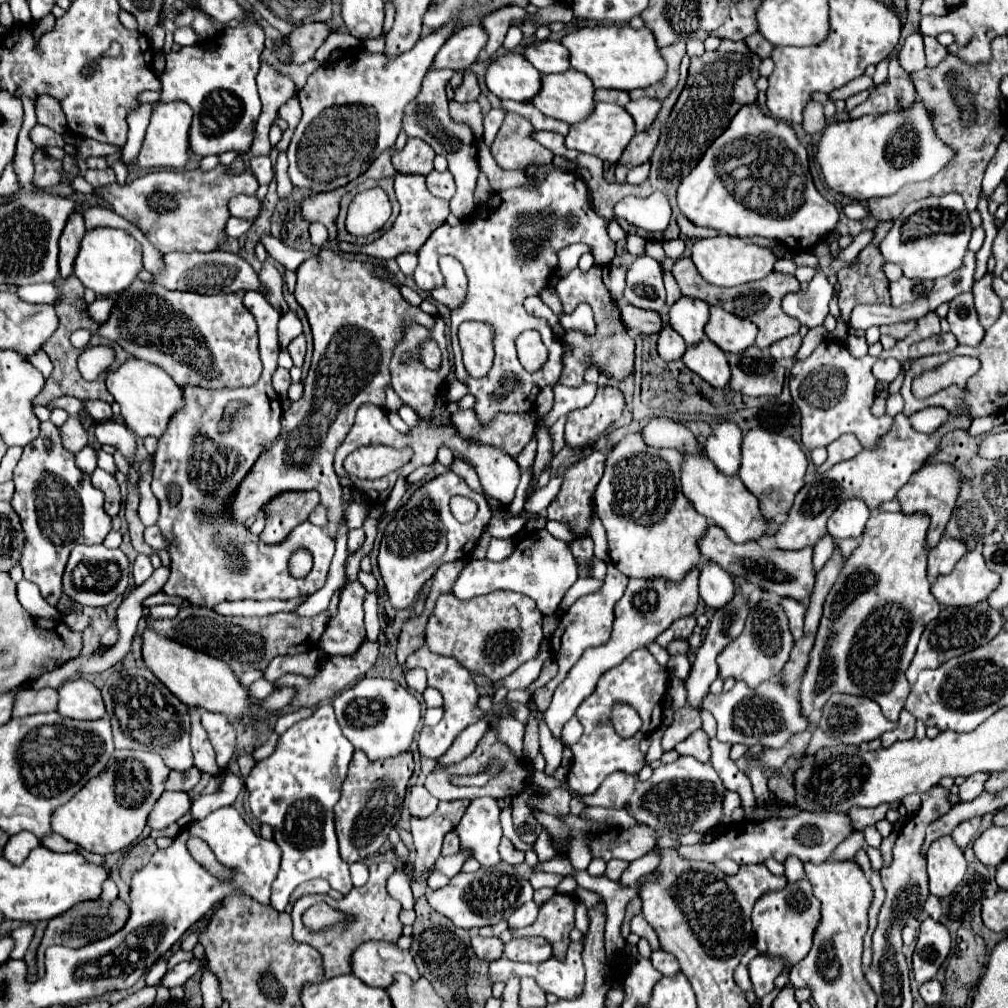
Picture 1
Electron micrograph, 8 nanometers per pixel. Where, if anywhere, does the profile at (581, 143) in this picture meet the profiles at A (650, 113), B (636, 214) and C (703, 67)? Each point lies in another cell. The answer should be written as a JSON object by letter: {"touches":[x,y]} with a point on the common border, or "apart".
{"A":{"touches":[631,117]},"B":"apart","C":{"touches":[593,155]}}

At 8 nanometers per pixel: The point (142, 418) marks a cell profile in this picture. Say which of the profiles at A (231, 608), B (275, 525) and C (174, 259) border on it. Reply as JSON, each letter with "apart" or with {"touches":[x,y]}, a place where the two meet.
{"A":"apart","B":"apart","C":"apart"}

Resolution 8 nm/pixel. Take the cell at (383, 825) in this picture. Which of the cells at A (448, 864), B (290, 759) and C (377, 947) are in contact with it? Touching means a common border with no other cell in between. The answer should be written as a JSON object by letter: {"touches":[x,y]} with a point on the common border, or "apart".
{"A":"apart","B":{"touches":[334,812]},"C":"apart"}

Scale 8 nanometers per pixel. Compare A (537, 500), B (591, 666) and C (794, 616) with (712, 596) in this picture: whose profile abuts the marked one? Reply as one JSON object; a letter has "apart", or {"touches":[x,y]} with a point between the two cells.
{"A":"apart","B":{"touches":[697,582]},"C":"apart"}

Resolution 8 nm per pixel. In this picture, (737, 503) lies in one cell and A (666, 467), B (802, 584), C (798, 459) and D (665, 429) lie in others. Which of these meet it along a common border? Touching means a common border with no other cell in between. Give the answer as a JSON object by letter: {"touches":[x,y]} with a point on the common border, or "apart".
{"A":{"touches":[687,496]},"B":{"touches":[730,537]},"C":{"touches":[754,496]},"D":{"touches":[692,453]}}

